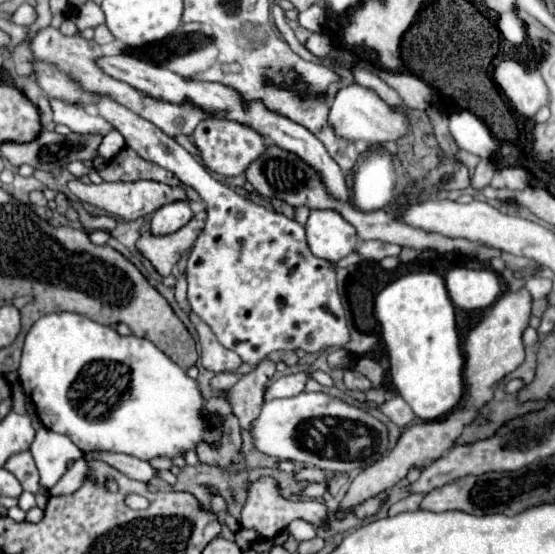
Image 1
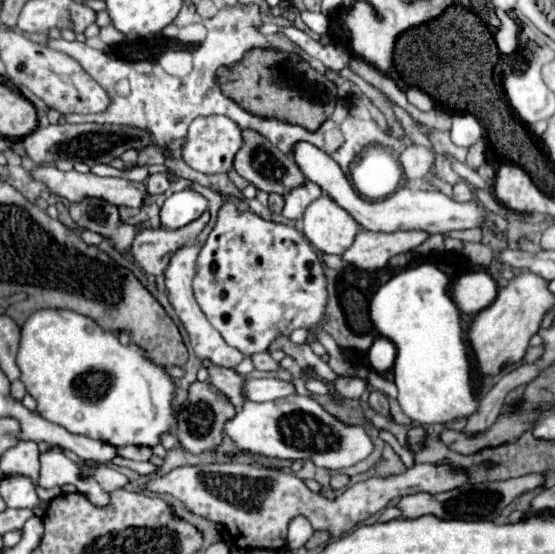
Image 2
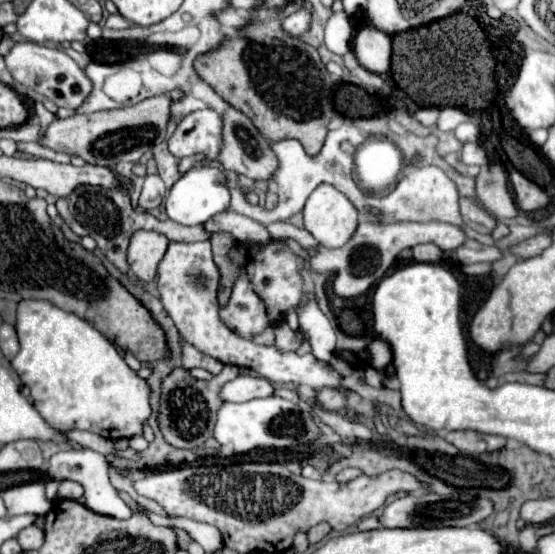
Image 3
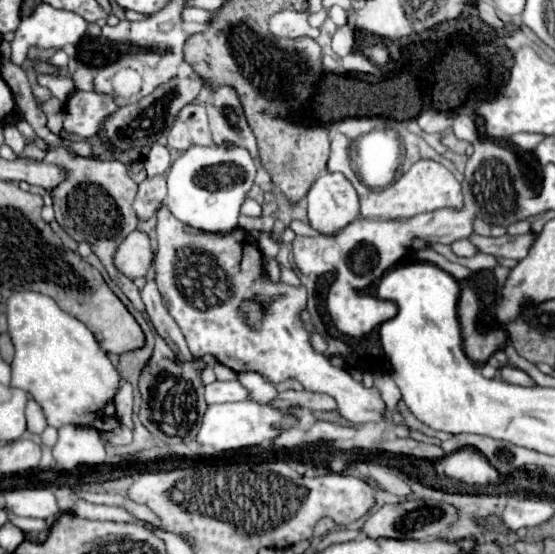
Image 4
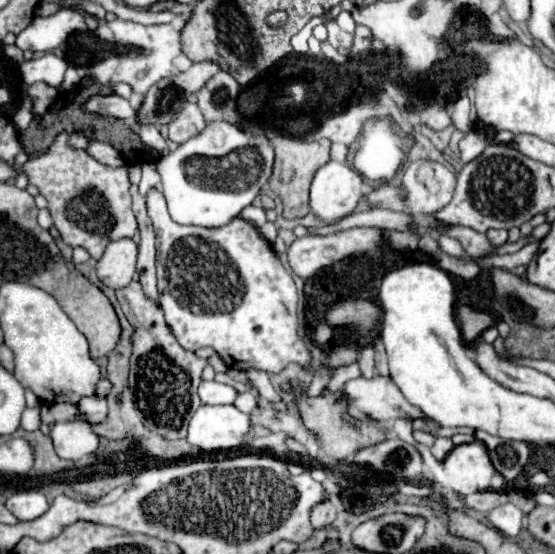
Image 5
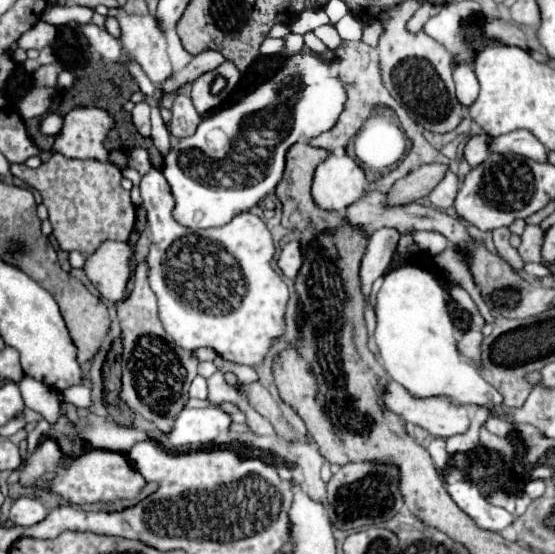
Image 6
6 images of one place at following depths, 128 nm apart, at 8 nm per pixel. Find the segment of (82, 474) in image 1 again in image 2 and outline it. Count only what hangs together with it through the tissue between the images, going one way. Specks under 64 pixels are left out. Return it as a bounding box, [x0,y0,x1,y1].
[90,466,130,492]

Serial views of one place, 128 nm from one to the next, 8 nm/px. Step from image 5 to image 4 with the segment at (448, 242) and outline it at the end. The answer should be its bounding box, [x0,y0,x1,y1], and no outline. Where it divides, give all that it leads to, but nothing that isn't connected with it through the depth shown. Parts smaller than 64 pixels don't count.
[450,240,476,256]

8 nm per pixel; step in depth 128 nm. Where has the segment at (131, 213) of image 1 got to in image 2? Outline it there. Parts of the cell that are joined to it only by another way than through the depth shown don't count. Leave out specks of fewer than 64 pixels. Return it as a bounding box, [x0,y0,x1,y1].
[28,164,146,208]

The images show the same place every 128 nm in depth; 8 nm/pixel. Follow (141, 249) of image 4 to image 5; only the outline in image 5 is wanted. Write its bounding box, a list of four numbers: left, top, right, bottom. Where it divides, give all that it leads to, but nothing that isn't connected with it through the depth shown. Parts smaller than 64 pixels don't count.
[96,238,138,290]

